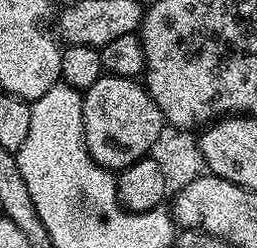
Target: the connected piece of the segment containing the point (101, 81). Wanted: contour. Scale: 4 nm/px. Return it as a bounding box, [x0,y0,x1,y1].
[83,74,164,170]

